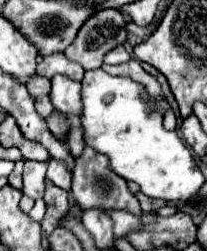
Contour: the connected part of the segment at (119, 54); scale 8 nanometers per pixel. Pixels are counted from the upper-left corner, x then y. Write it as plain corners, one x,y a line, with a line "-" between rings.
118,45
118,47
114,47
110,53
104,55
104,63
108,63
108,65
126,63
128,59
130,59
130,55
128,55
128,51
124,49
124,45

